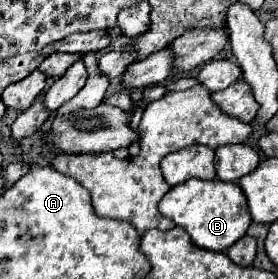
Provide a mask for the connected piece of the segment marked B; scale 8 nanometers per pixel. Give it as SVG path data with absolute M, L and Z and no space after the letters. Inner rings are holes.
M190 179L182 185L176 185L164 195L158 207L162 215L172 219L178 227L184 227L198 247L212 251L226 251L232 243L246 235L246 229L252 223L240 185L220 179ZM242 213L246 213L246 217L242 217Z

